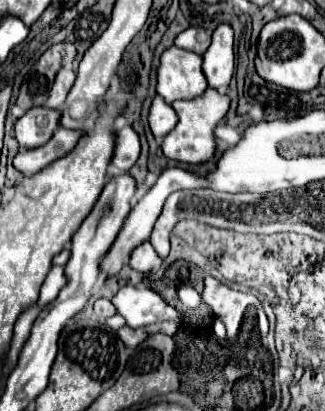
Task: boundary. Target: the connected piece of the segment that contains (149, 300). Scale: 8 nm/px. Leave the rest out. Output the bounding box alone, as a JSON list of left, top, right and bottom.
[111,285,181,329]

